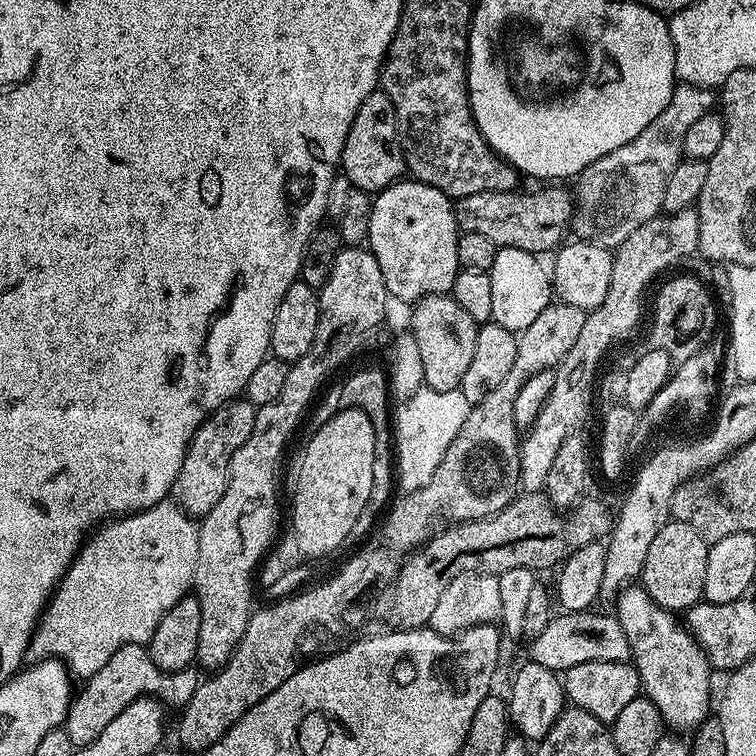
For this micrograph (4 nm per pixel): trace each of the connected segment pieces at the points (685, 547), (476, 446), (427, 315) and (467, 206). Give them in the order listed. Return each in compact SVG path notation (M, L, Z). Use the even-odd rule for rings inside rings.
M669 519L662 530L658 530L654 542L650 542L644 569L638 577L639 583L648 591L655 604L661 604L669 612L687 613L689 608L701 603L704 595L709 547L708 541L702 538L702 534L698 534L698 530L694 530L694 526Z
M553 302L526 326L526 330L519 333L516 341L516 353L514 354L514 366L510 366L510 374L502 378L502 382L486 398L482 398L477 404L471 405L468 410L468 417L462 422L462 428L458 430L456 437L446 449L446 454L442 454L442 462L438 462L438 470L422 487L401 495L401 500L396 505L391 505L392 513L388 516L388 521L384 524L384 536L388 539L387 547L415 549L425 543L433 531L432 523L439 516L453 516L453 521L481 520L484 516L493 516L498 510L502 510L517 495L520 479L520 442L521 433L518 431L512 413L512 400L518 394L518 390L533 376L547 368L555 369L557 364L566 358L570 346L574 346L574 341L578 339L578 334L582 331L582 322L585 313L581 308L575 308L563 302Z
M450 294L423 296L415 301L412 312L410 330L414 334L414 342L418 342L418 350L422 354L422 374L424 383L434 390L457 390L462 382L462 374L466 374L466 366L470 366L470 354L474 354L474 338L478 327L474 318L458 306L458 302Z
M540 186L536 193L521 190L489 190L476 194L466 194L455 201L456 227L460 232L482 234L490 238L497 248L517 248L533 254L551 253L565 243L564 231L572 224L574 196L564 186Z

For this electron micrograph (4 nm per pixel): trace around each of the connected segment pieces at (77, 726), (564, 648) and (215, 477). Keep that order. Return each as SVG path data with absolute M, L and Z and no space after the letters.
M143 643L123 644L119 650L94 675L83 681L84 689L77 691L72 697L72 705L63 722L66 734L70 734L73 749L85 748L90 742L106 730L106 725L113 720L114 714L122 714L132 700L140 696L154 696L169 709L183 709L184 705L194 698L194 690L200 685L201 677L196 676L195 667L183 668L177 672L164 672L150 658L147 647Z
M589 610L587 612L561 611L549 619L542 631L535 633L532 644L531 659L538 661L557 674L563 674L570 666L578 666L582 662L625 662L631 657L630 642L626 642L626 633L617 622L615 615Z
M237 398L223 404L220 408L214 408L209 411L201 422L199 430L194 434L194 438L188 443L186 454L182 458L182 466L178 466L178 478L174 478L172 483L171 499L179 504L189 516L193 518L202 518L226 494L226 482L230 474L230 458L236 453L236 447L240 441L250 438L250 430L254 430L256 421L257 405L250 403L246 398Z

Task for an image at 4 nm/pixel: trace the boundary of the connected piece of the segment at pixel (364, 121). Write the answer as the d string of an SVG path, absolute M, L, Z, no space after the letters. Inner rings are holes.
M382 90L366 94L366 102L358 106L350 134L346 134L344 149L340 155L342 176L349 180L352 188L375 194L395 184L405 175L404 152L398 138L398 122L394 114L394 102Z

